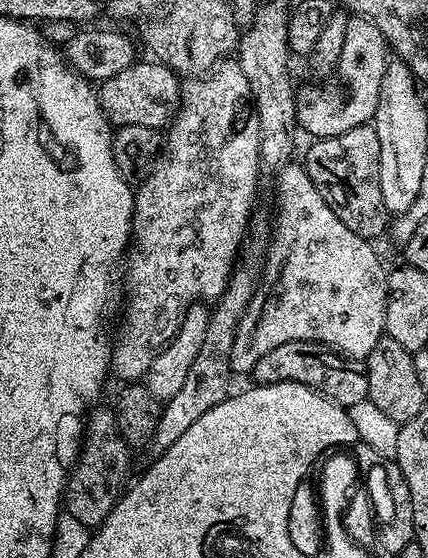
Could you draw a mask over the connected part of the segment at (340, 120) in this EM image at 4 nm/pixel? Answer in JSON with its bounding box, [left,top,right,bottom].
[296,16,390,138]

